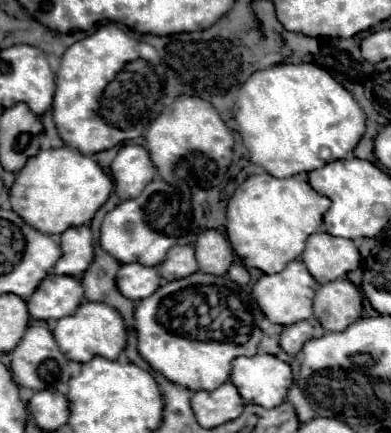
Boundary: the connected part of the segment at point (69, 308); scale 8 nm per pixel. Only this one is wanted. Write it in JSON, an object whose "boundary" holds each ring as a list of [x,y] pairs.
{"boundary":[[[47,275],[31,295],[27,307],[33,319],[47,321],[75,313],[83,299],[83,285],[77,277]]]}

